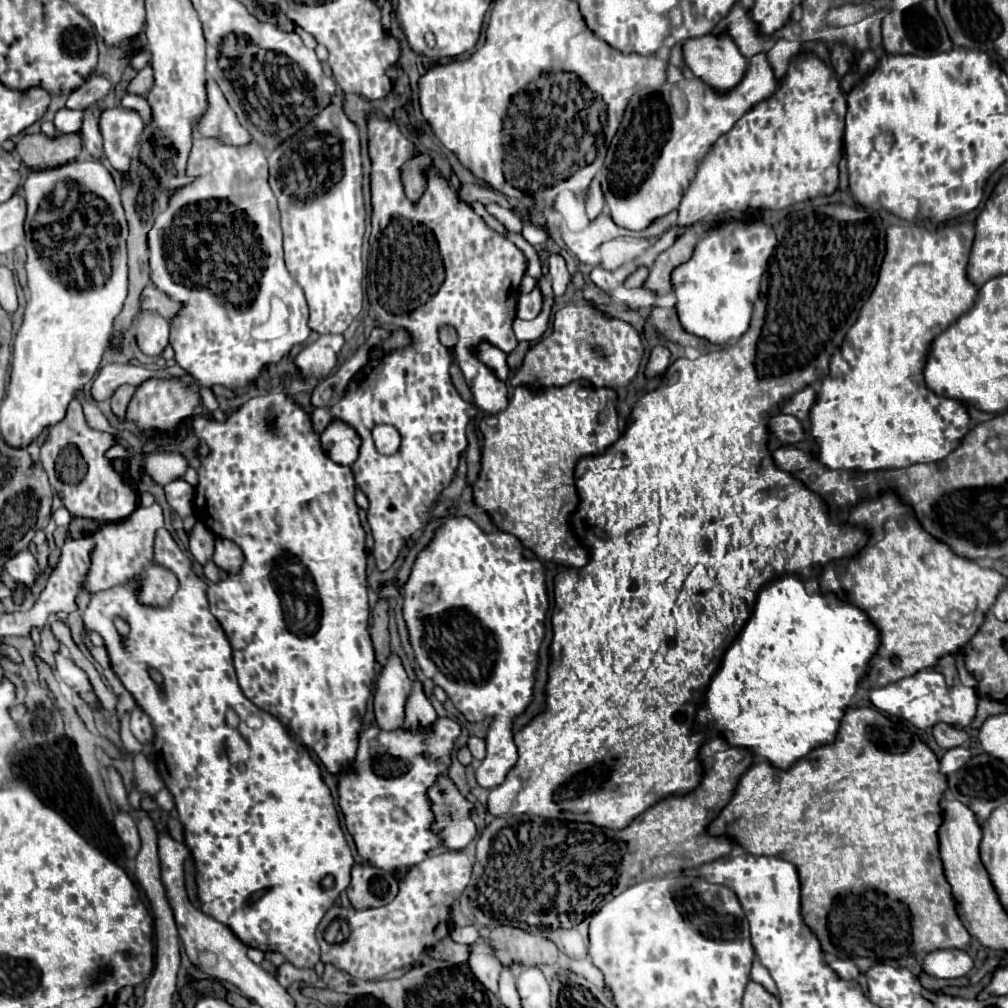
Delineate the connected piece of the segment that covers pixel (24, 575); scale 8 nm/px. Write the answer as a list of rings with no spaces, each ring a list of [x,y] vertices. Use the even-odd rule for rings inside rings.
[[[23,550],[15,554],[15,558],[9,558],[5,562],[7,574],[11,574],[17,582],[31,586],[33,580],[37,578],[37,560],[29,550]]]

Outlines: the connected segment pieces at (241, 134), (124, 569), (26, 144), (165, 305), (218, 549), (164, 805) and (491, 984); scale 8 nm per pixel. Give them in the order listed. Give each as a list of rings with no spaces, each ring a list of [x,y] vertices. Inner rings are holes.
[[[213,78],[207,80],[207,110],[203,112],[203,118],[195,124],[197,132],[201,136],[213,136],[221,140],[223,144],[243,146],[251,140],[249,132],[239,124],[235,112],[229,108],[223,92],[219,90],[217,82]]]
[[[153,504],[149,508],[135,508],[127,518],[119,522],[105,522],[99,524],[99,528],[89,534],[93,540],[91,550],[91,566],[85,574],[85,580],[81,584],[83,590],[89,594],[109,590],[113,586],[123,586],[129,582],[139,582],[137,590],[137,602],[143,606],[167,606],[177,592],[177,578],[171,570],[159,566],[153,558],[153,538],[157,528],[163,528],[163,512],[159,504]]]
[[[27,134],[17,142],[17,154],[29,168],[55,168],[73,162],[81,152],[81,134],[61,134],[55,138],[47,134]]]
[[[147,286],[141,294],[141,310],[151,310],[159,312],[165,318],[173,318],[179,310],[179,304],[169,300],[163,292],[159,292],[155,286]]]
[[[219,538],[215,542],[215,554],[213,554],[213,562],[229,572],[229,574],[237,574],[241,570],[241,564],[243,564],[243,552],[239,550],[239,546],[235,546],[235,542],[231,540],[223,540]]]
[[[166,787],[156,795],[155,801],[159,808],[167,812],[170,812],[175,807],[173,797]]]
[[[477,944],[471,948],[469,954],[469,968],[475,974],[475,978],[479,978],[479,982],[483,982],[483,986],[491,992],[497,992],[497,978],[499,978],[499,970],[501,964],[499,960],[491,954],[491,950],[485,944]]]

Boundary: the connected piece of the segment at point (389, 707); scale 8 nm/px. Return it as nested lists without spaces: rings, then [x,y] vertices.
[[[391,656],[381,670],[375,692],[375,722],[381,730],[399,730],[405,722],[405,702],[411,694],[411,680],[397,656]]]

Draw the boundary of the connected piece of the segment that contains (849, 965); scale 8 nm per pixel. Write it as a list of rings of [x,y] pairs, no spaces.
[[[831,960],[831,962],[827,962],[827,966],[831,966],[835,970],[835,974],[839,974],[839,978],[843,978],[843,980],[853,980],[861,974],[859,968],[851,960]]]

